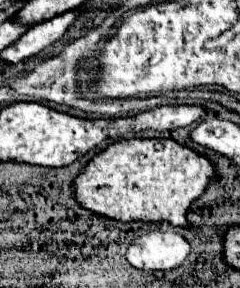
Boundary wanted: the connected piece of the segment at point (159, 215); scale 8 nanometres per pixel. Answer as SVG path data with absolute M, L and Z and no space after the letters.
M130 138L118 140L96 154L82 174L74 178L72 188L76 202L96 216L120 222L166 220L172 226L186 228L188 206L206 190L212 174L214 166L208 158L180 146L174 140Z

